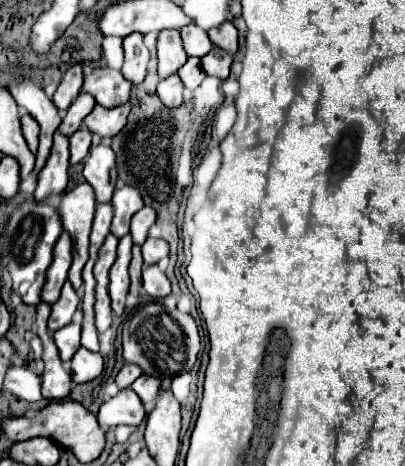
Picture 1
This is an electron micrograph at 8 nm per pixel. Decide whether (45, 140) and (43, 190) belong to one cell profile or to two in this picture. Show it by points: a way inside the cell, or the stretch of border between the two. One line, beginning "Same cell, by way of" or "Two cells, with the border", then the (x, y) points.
Two cells, with the border (37, 179), (39, 173), (45, 168), (46, 162), (49, 160), (50, 152), (53, 146), (53, 135), (57, 131)

